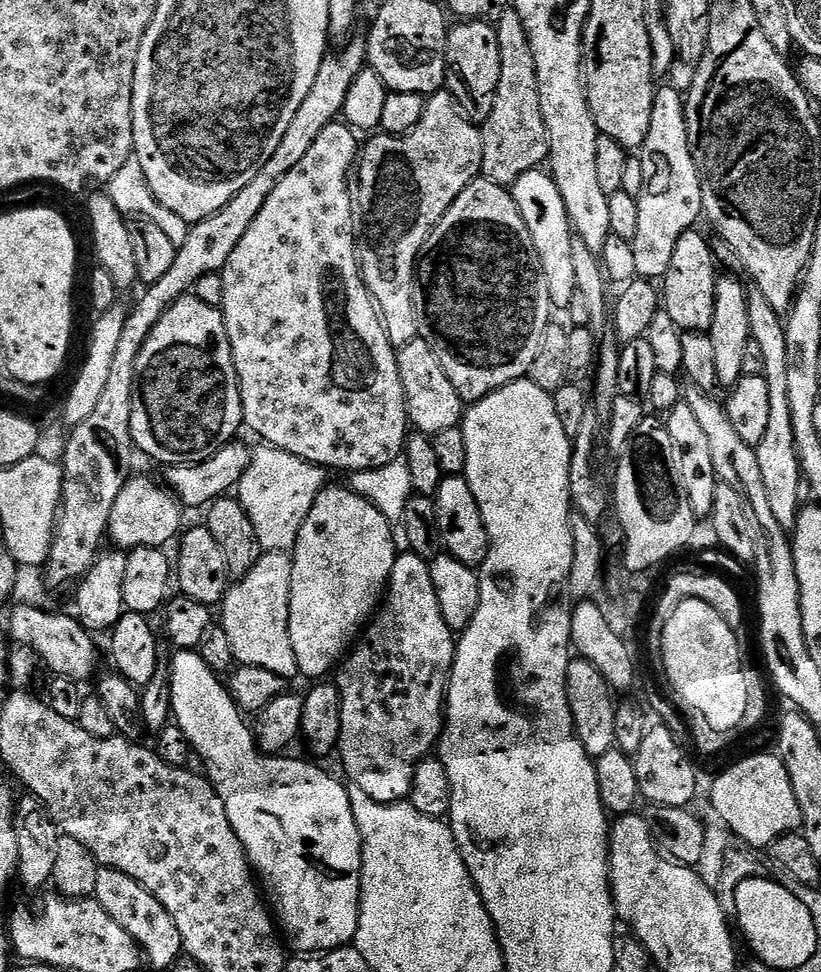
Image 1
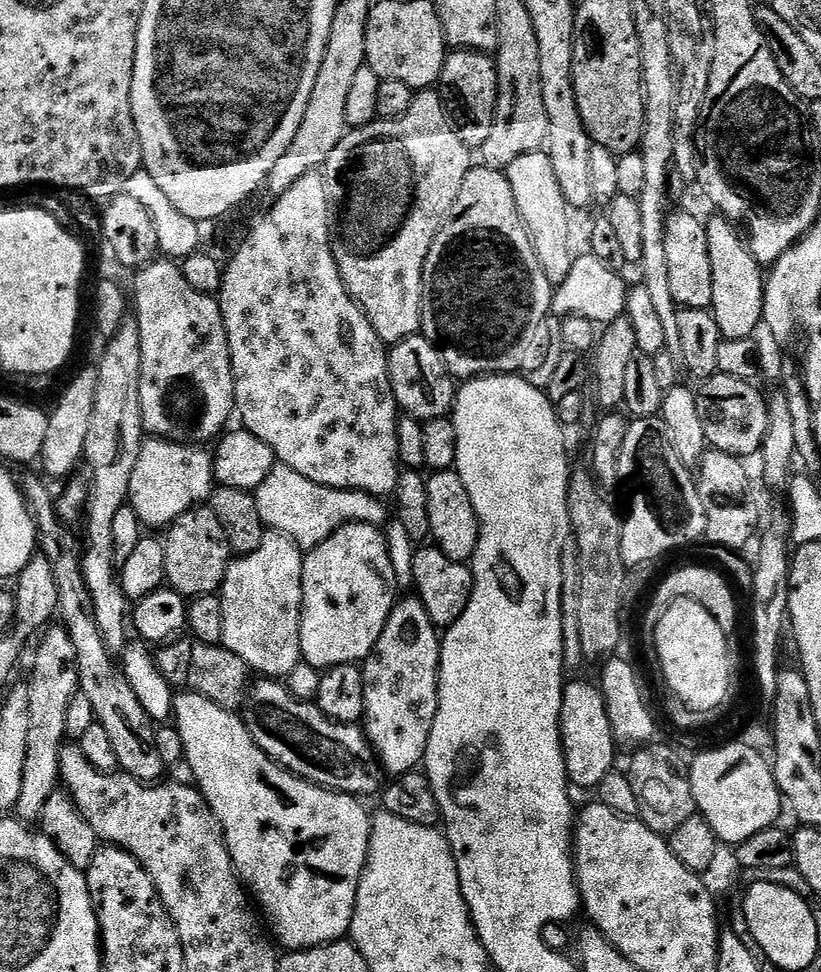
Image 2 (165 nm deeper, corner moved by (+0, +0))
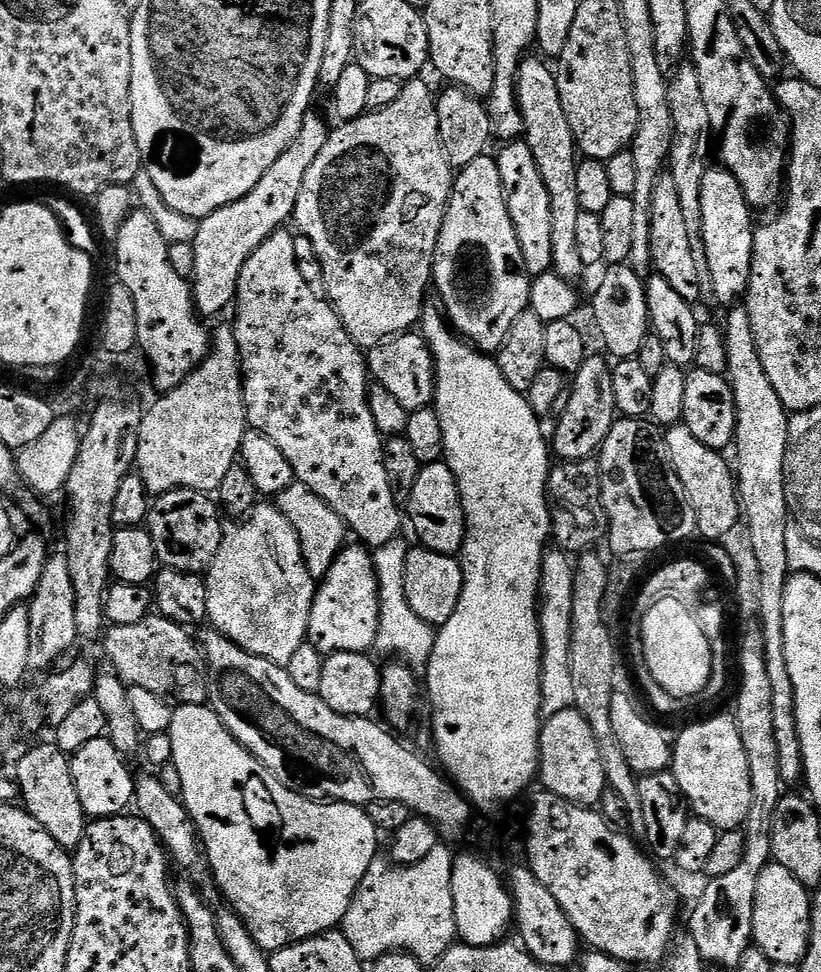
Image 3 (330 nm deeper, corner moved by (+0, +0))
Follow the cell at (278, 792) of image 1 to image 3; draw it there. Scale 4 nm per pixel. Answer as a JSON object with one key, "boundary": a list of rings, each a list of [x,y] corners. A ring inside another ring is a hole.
{"boundary":[[[179,705],[172,713],[170,735],[174,742],[171,767],[180,779],[184,807],[204,841],[211,875],[216,875],[225,901],[243,918],[258,946],[271,954],[339,929],[361,882],[377,863],[378,829],[367,811],[354,804],[317,802],[298,795],[232,737],[211,707]]]}

